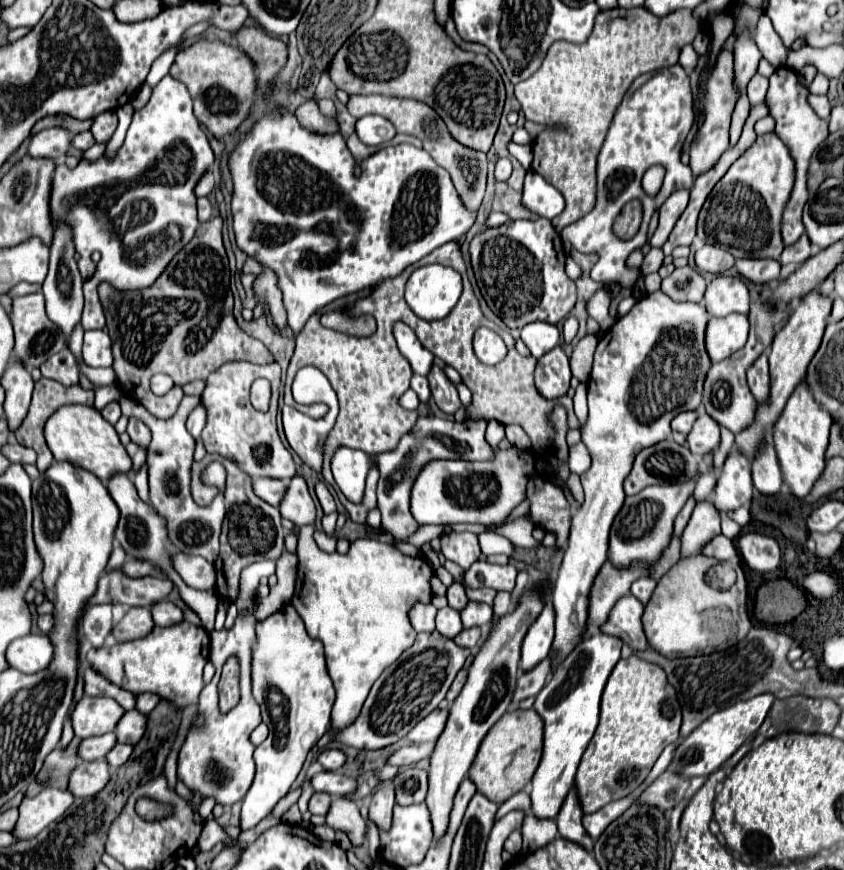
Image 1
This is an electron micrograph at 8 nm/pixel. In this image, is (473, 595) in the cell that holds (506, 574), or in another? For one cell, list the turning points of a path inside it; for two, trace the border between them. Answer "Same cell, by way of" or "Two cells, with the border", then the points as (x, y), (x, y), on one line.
Two cells, with the border (465, 586), (474, 589), (489, 587), (495, 589), (497, 592)

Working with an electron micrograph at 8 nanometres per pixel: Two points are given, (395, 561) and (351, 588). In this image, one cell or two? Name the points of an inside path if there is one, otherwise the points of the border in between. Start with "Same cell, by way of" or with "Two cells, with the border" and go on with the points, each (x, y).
Same cell, by way of (372, 570)

